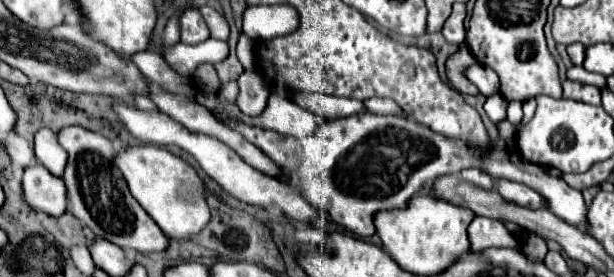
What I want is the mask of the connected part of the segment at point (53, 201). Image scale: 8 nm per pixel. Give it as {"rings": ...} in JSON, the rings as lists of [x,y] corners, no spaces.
{"rings":[[[33,165],[23,173],[23,197],[33,211],[43,211],[51,217],[65,213],[65,185],[61,177],[51,175],[45,167]]]}

